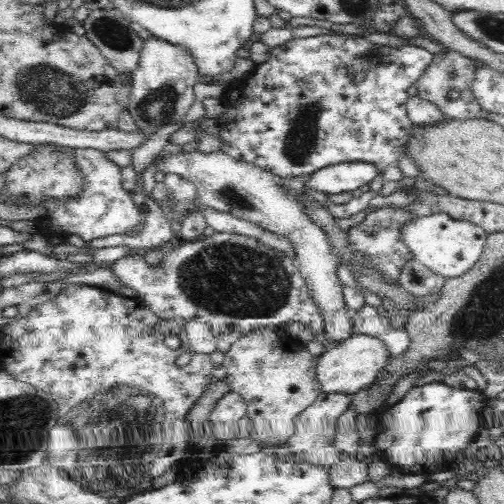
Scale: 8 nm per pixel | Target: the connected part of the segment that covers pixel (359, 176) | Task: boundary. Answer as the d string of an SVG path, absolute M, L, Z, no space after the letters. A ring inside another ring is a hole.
M356 162L336 164L306 177L306 187L330 196L351 192L357 194L380 175L374 164Z

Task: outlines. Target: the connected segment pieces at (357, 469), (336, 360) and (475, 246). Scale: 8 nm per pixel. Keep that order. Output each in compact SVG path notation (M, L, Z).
M341 453L338 460L329 468L331 485L336 488L352 488L369 480L367 464L358 459L356 454L350 456Z
M354 333L335 347L326 349L317 359L315 366L317 383L322 393L340 393L353 395L359 390L369 388L375 382L381 370L390 360L389 350L376 337Z
M438 212L414 218L402 228L402 242L409 248L413 258L426 265L435 274L447 280L462 276L480 258L489 243L489 235L466 220L452 219L448 214Z

